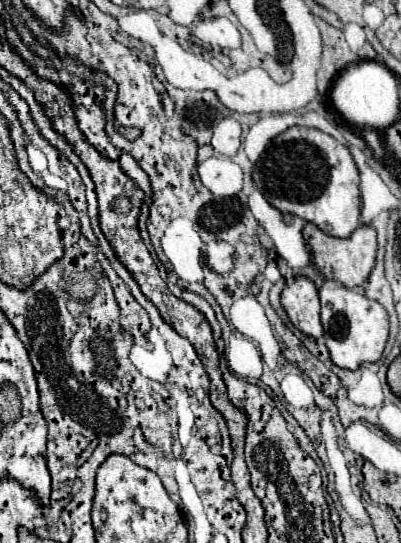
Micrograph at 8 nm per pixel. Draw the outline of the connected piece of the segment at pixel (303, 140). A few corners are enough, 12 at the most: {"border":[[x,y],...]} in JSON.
{"border":[[290,127],[252,179],[282,213],[346,239],[360,175],[344,143]]}

